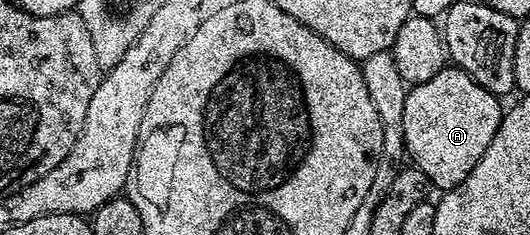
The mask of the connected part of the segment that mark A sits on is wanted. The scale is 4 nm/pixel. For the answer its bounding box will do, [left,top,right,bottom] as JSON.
[403,67,500,191]

